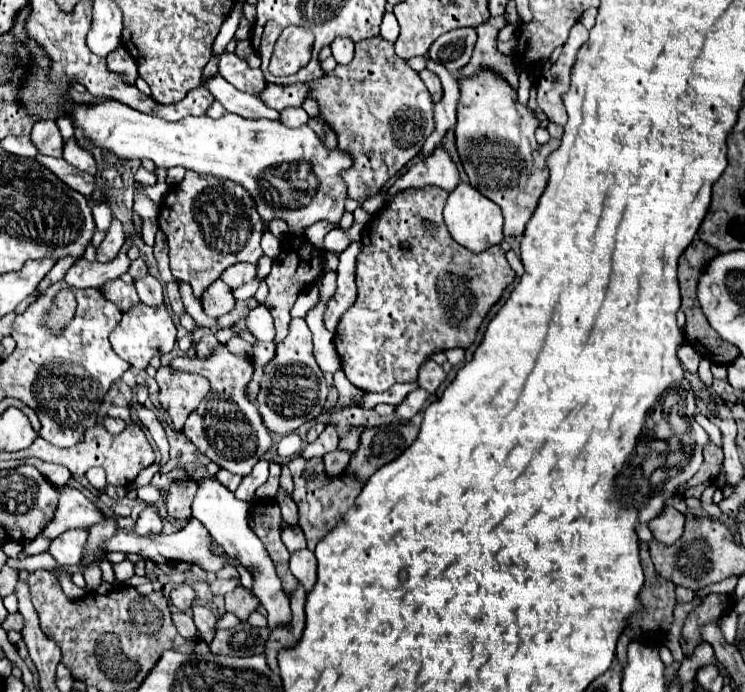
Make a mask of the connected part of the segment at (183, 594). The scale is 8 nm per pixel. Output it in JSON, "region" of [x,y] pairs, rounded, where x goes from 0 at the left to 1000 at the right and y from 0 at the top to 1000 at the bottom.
{"region":[[[247,842],[247,845],[239,845],[231,857],[228,857],[228,866],[231,871],[242,880],[242,883],[250,883],[250,877],[258,877],[258,871],[263,868],[263,854],[258,851],[258,845]]]}

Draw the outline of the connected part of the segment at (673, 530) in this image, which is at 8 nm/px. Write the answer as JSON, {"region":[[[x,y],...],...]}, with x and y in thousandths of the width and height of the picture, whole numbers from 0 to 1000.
{"region":[[[894,733],[889,738],[889,744],[883,744],[881,750],[875,750],[870,756],[870,762],[881,782],[886,782],[891,788],[905,788],[905,782],[910,782],[910,776],[915,776],[918,756],[921,756],[921,747],[913,738],[907,738],[905,733]]]}

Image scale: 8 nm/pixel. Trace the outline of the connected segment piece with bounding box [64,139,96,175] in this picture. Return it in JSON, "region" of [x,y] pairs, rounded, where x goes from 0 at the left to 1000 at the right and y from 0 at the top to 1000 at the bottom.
{"region":[[[94,201],[94,204],[86,207],[86,230],[89,230],[91,236],[97,236],[99,241],[105,241],[105,244],[110,244],[110,247],[118,247],[118,250],[123,250],[123,253],[126,253],[126,247],[129,247],[129,236],[126,236],[123,221],[115,218],[115,215],[110,215],[99,201]]]}

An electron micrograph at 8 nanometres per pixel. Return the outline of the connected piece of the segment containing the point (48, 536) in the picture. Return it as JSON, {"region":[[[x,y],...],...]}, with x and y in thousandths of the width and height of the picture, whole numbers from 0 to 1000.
{"region":[[[83,704],[81,707],[81,727],[72,750],[46,779],[34,788],[32,799],[47,802],[62,796],[70,779],[78,770],[86,770],[89,764],[121,764],[129,756],[145,753],[150,747],[142,747],[121,721],[115,721],[105,707]]]}

